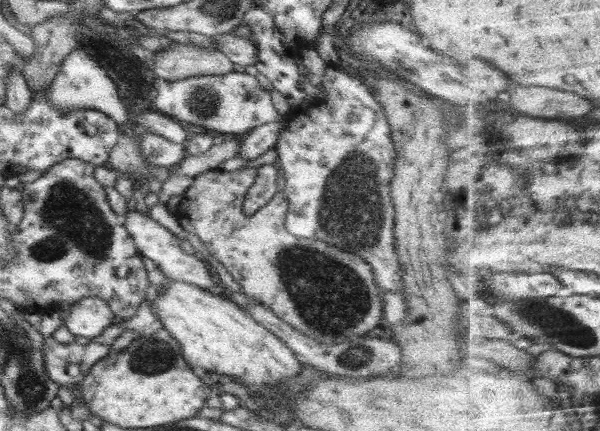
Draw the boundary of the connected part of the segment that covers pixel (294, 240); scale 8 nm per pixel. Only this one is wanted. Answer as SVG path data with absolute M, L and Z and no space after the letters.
M247 167L233 171L208 170L193 178L193 183L183 195L174 200L171 207L181 227L195 233L205 249L227 269L243 292L252 301L257 300L269 308L277 317L293 328L323 343L346 345L366 336L384 322L382 290L373 277L373 268L361 256L343 251L324 241L295 237L285 227L286 211L289 200L284 191L278 191L273 198L251 215L243 212L243 203L248 189L257 179L257 167Z

